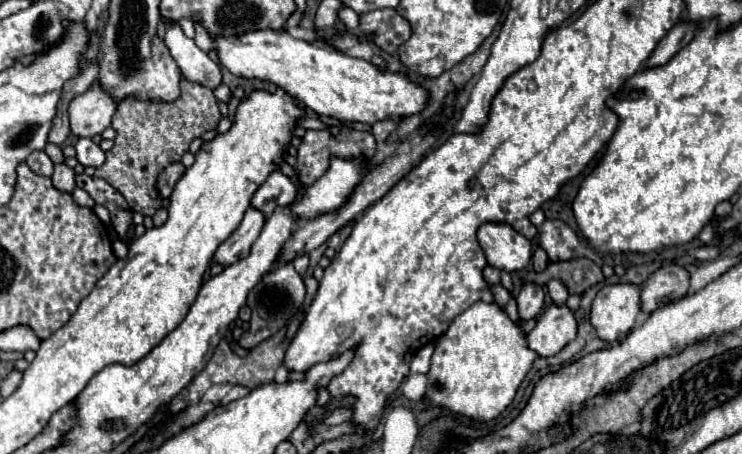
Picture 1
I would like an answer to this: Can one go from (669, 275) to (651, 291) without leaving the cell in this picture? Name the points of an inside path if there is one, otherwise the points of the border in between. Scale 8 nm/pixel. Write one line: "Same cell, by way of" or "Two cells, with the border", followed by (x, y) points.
Same cell, by way of (666, 288)

